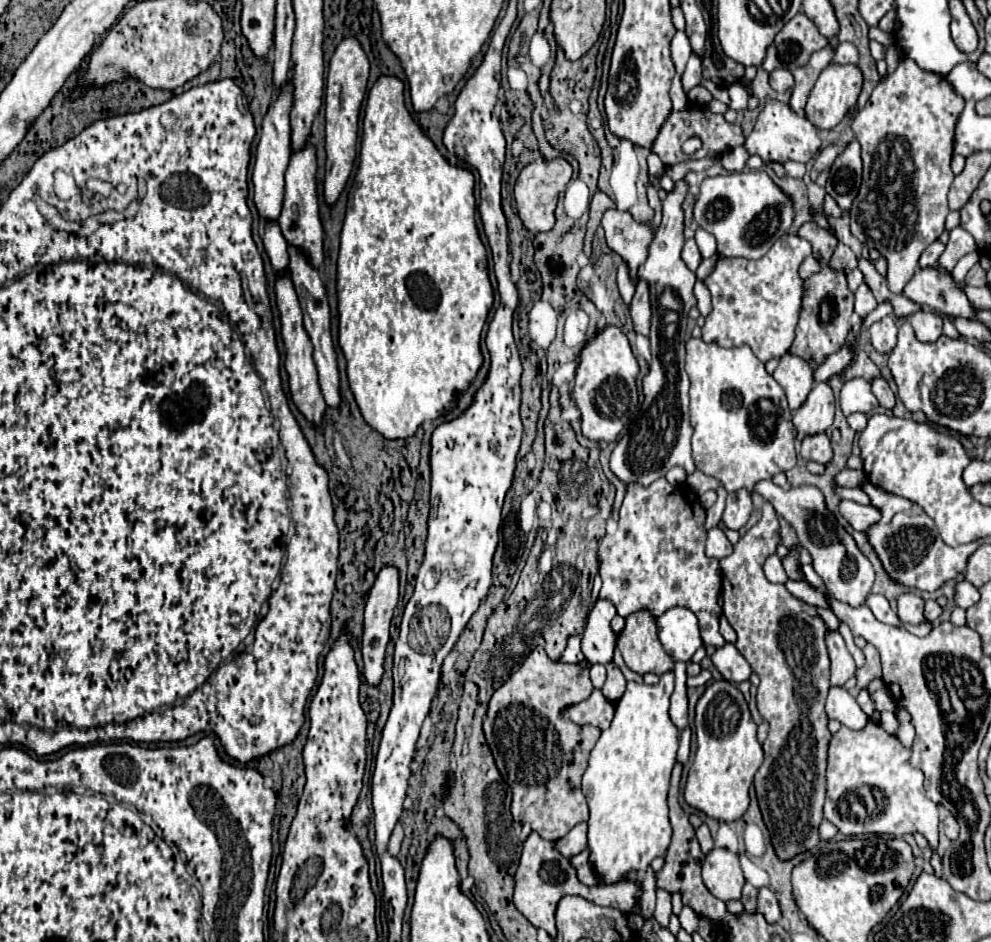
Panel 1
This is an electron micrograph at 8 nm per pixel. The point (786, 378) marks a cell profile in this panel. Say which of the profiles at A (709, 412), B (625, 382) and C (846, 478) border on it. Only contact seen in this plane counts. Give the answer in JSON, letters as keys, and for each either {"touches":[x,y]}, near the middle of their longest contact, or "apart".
{"A":{"touches":[783,392]},"B":"apart","C":"apart"}

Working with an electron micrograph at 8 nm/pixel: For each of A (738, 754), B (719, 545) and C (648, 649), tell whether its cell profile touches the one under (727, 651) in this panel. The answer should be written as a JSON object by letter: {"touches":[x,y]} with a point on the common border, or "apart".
{"A":{"touches":[728,681]},"B":"apart","C":"apart"}

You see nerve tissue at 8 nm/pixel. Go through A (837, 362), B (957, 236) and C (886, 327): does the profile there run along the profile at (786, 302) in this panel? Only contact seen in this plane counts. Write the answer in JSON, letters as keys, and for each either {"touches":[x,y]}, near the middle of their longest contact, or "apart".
{"A":"apart","B":"apart","C":"apart"}

